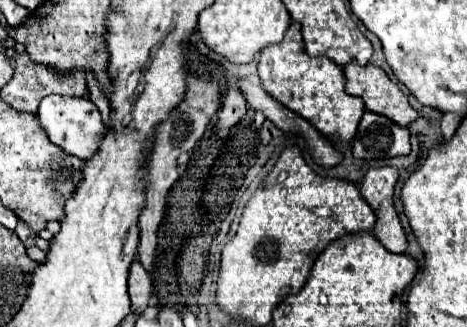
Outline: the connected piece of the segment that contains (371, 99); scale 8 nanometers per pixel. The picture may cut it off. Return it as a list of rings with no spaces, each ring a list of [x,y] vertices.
[[[351,61],[347,67],[343,67],[343,71],[347,77],[345,91],[361,97],[367,111],[383,115],[401,127],[407,127],[417,119],[419,113],[409,105],[405,93],[387,77],[383,69]]]

